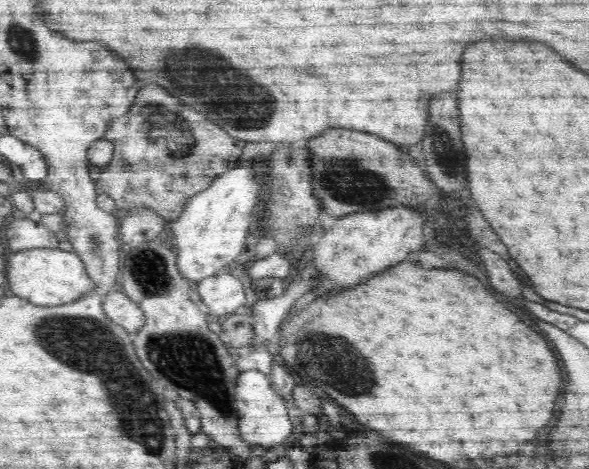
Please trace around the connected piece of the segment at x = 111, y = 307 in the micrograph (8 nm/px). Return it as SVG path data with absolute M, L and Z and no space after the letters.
M109 291L101 299L104 315L123 327L130 335L140 331L146 323L141 309L123 291Z

